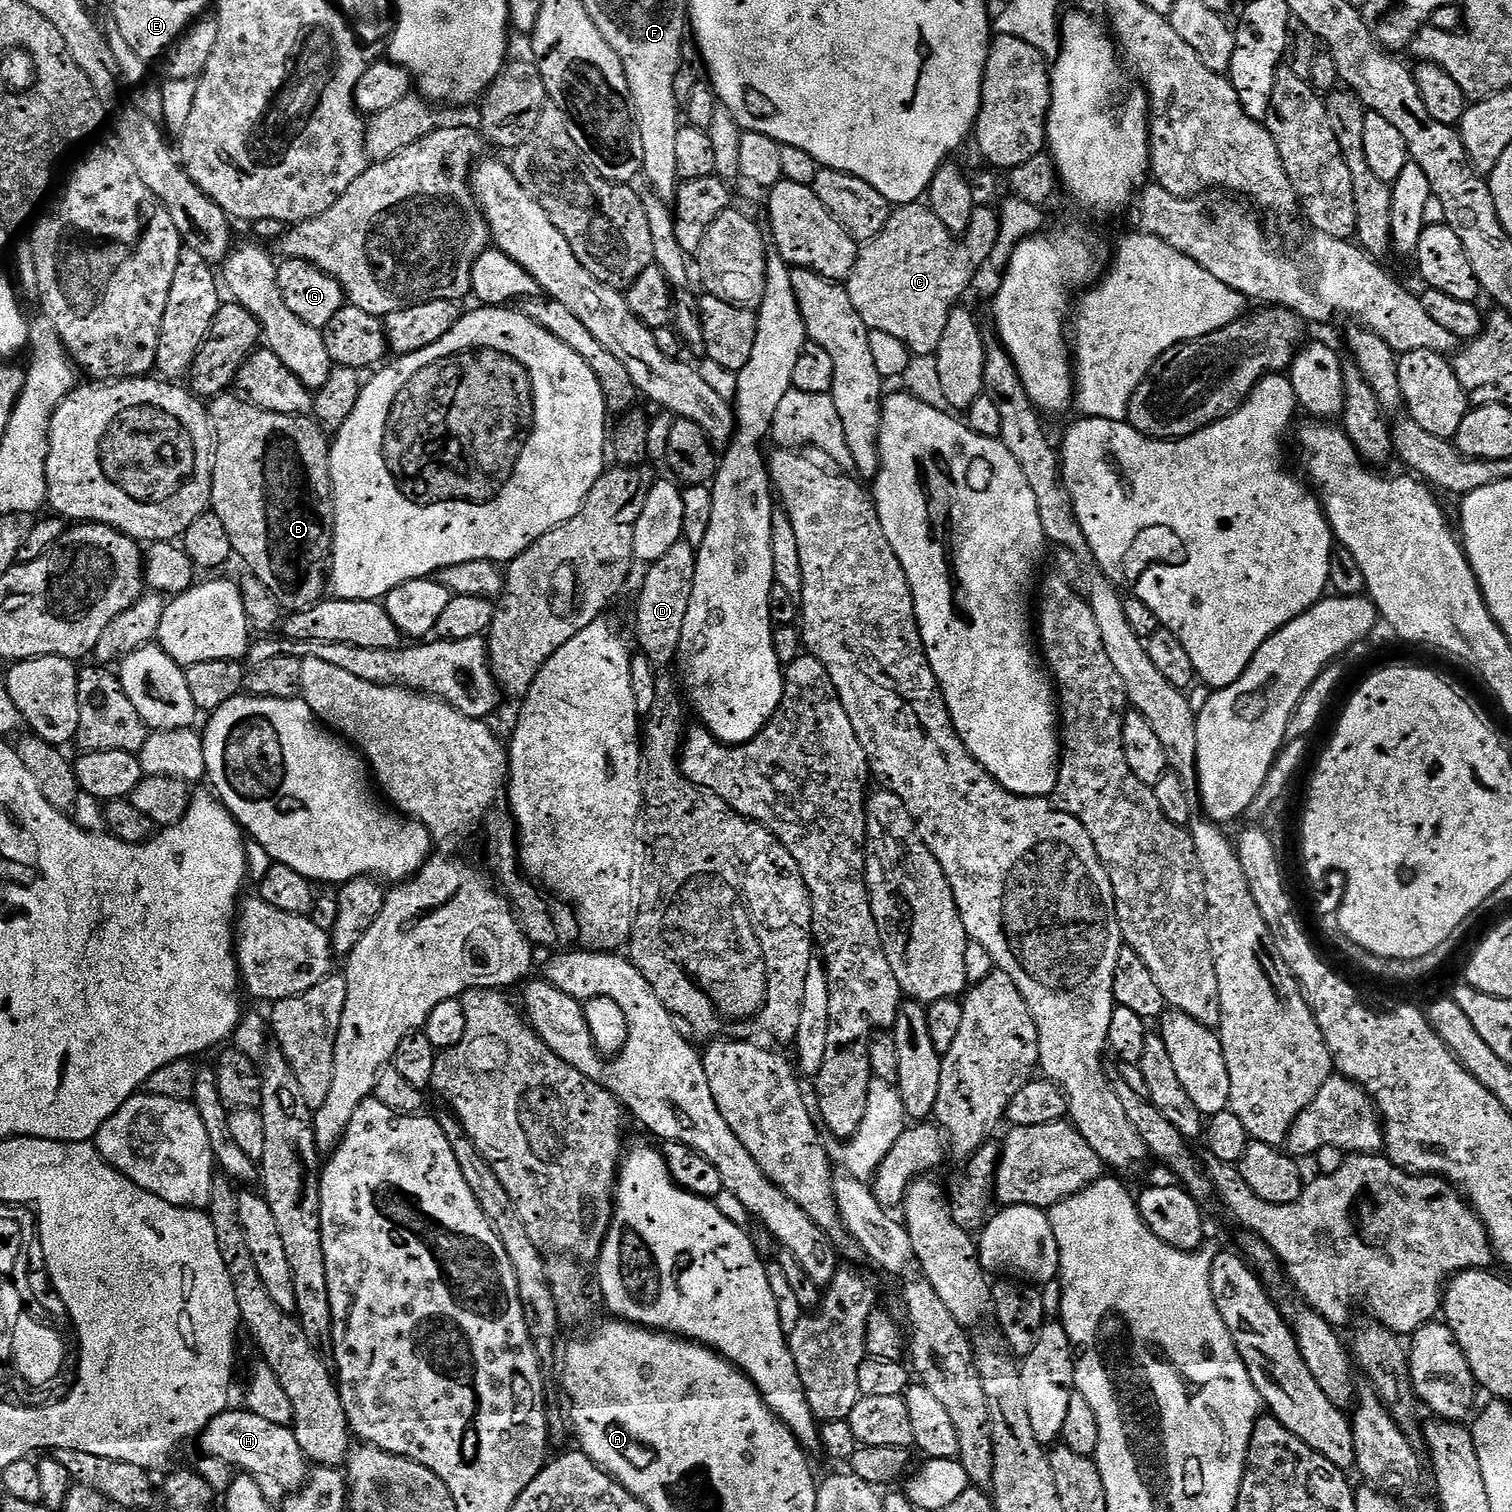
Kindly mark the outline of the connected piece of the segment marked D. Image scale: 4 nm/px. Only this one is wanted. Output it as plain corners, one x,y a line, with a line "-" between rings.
681,538
662,558
647,565
648,573
640,584
640,598
636,602
636,644
653,666
668,664
680,655
682,626
686,623
686,609
696,573
696,549

